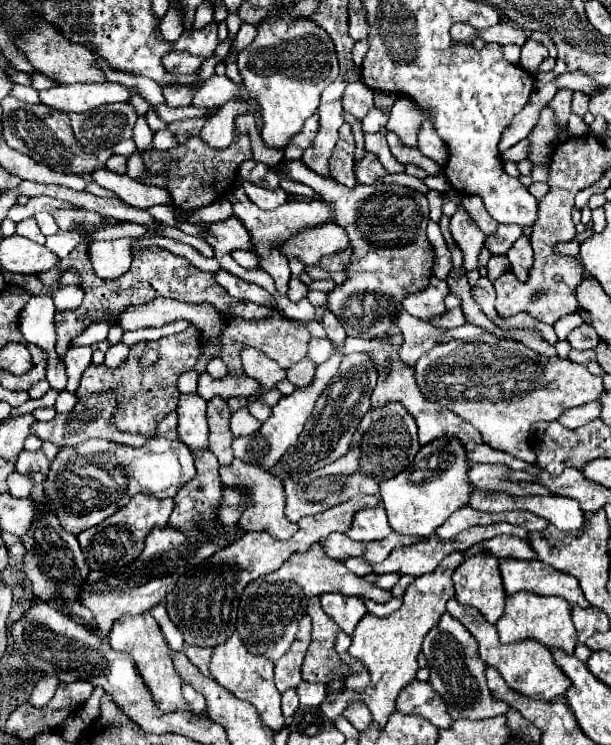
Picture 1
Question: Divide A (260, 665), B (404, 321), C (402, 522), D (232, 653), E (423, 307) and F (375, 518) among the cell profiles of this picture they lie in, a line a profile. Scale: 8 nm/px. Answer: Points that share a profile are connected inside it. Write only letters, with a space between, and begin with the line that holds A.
A D
B
C
E
F

